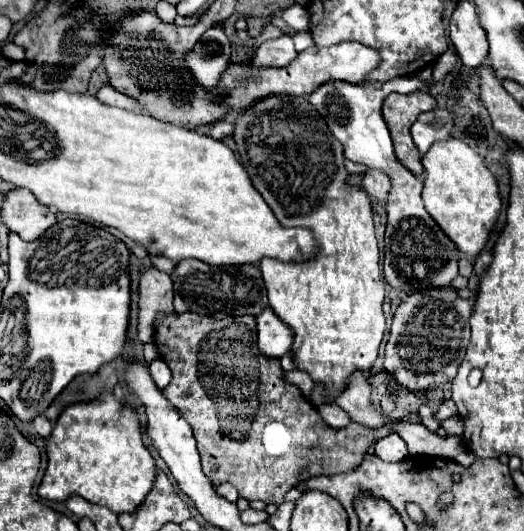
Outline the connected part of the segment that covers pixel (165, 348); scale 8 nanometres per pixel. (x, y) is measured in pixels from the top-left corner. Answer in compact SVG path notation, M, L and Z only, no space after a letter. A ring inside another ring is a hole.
M192 312L162 314L156 316L154 330L154 344L158 348L158 354L172 370L172 382L162 390L164 396L192 426L202 458L202 470L206 472L206 476L210 476L214 486L230 482L238 490L240 498L262 500L266 504L280 506L284 502L284 494L296 484L306 482L308 478L356 470L362 464L362 458L372 446L372 442L388 434L380 430L362 428L354 422L340 430L330 428L314 410L314 406L306 402L300 390L284 380L280 360L266 358L258 352L254 334L250 334L250 330L256 330L256 320L252 316L228 316L224 320L214 320ZM268 422L282 422L290 430L290 446L278 456L270 456L262 446L262 432Z

